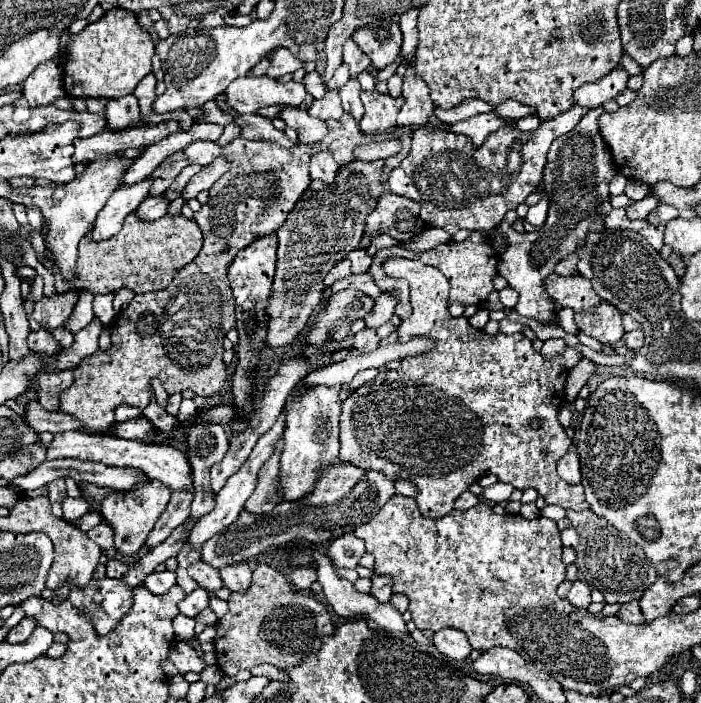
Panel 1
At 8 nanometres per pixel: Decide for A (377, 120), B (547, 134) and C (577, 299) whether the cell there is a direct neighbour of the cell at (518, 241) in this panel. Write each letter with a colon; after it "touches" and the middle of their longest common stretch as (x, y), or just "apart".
A: apart
B: touches (560, 136)
C: touches (545, 289)

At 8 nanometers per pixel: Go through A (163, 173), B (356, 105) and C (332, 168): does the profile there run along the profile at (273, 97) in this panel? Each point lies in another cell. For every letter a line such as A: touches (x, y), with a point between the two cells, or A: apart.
A: apart
B: apart
C: apart

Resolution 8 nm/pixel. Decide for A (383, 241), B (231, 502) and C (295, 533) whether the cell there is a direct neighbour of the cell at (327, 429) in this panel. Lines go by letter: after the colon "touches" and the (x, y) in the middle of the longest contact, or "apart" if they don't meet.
A: apart
B: touches (284, 424)
C: touches (314, 483)

